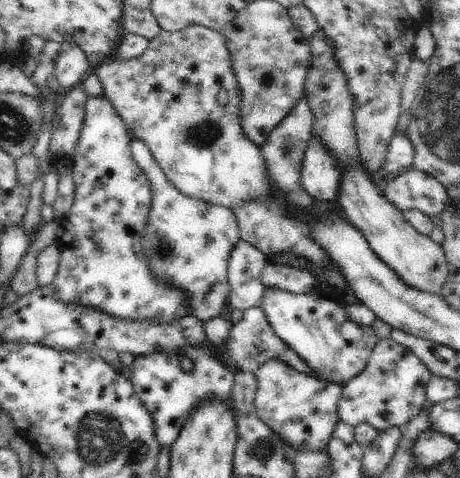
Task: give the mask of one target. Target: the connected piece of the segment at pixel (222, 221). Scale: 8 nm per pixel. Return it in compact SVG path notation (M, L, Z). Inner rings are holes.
M133 138L130 152L138 167L150 179L152 189L152 207L142 235L142 249L148 259L150 273L154 273L156 281L164 281L174 289L186 291L188 309L200 321L208 323L221 315L230 293L227 265L234 245L241 240L236 215L232 209L206 203L178 191L168 181L144 141Z

